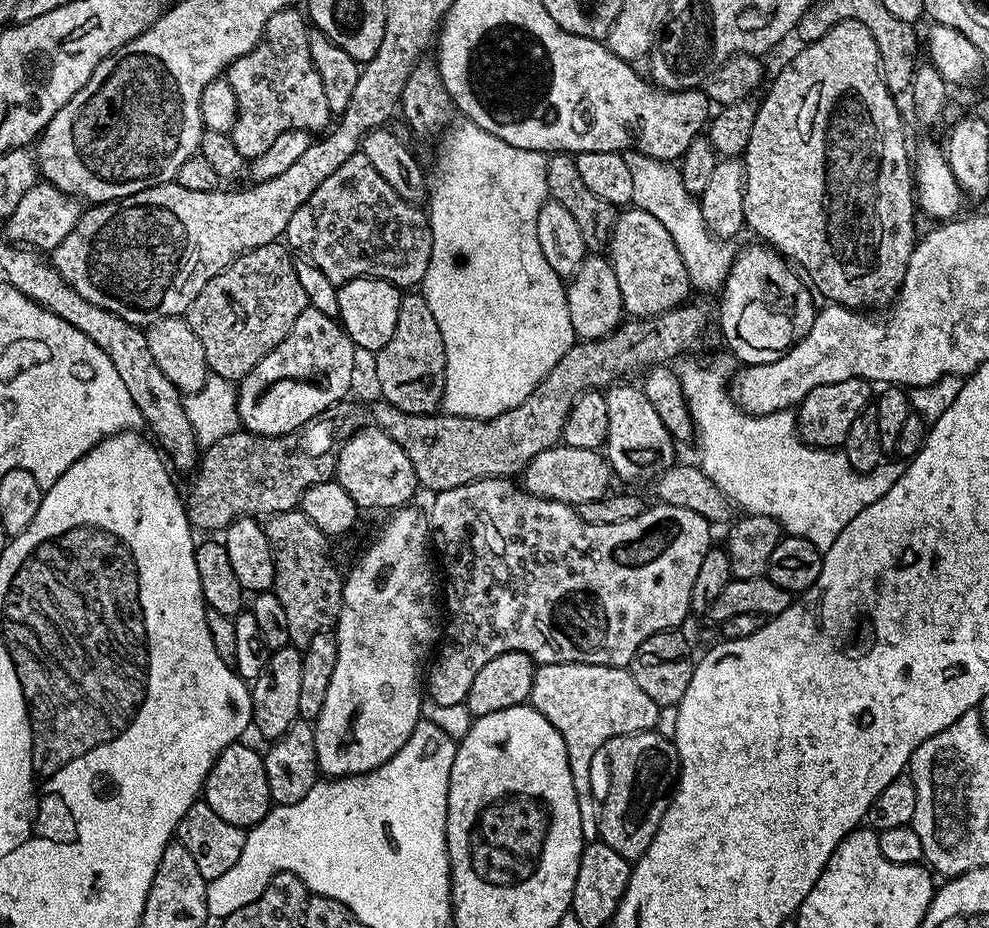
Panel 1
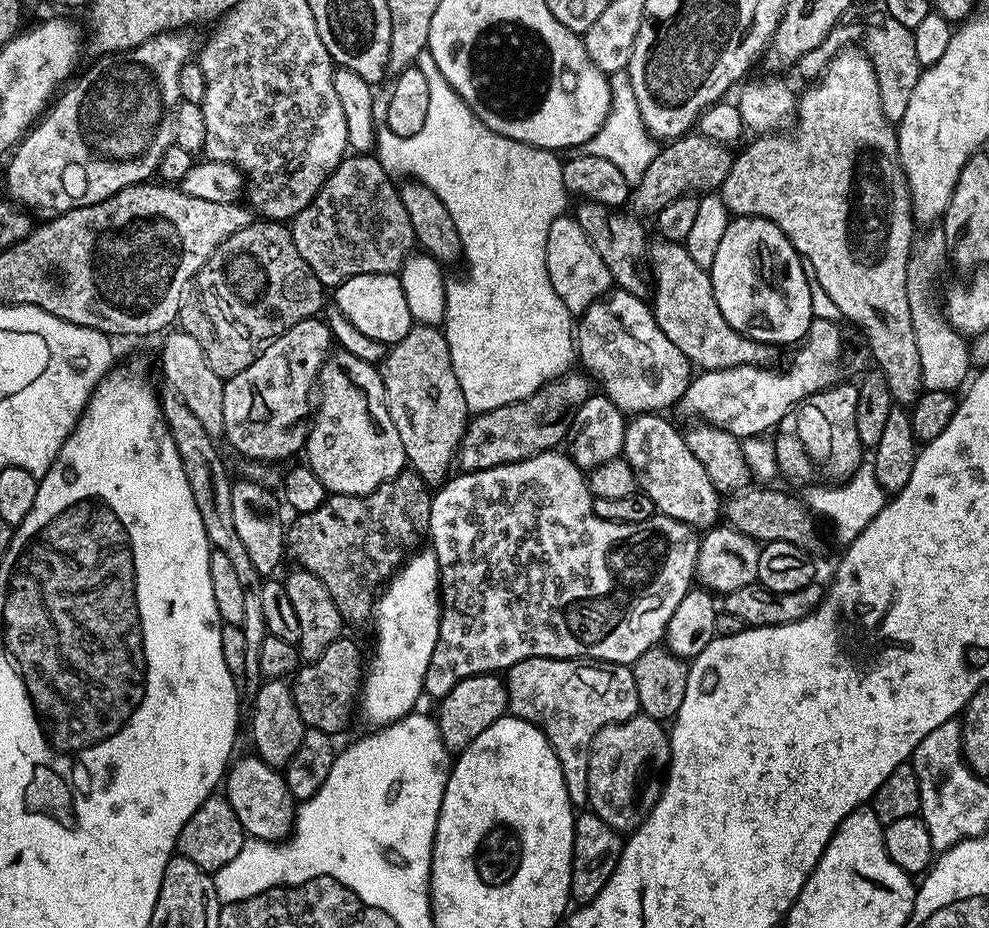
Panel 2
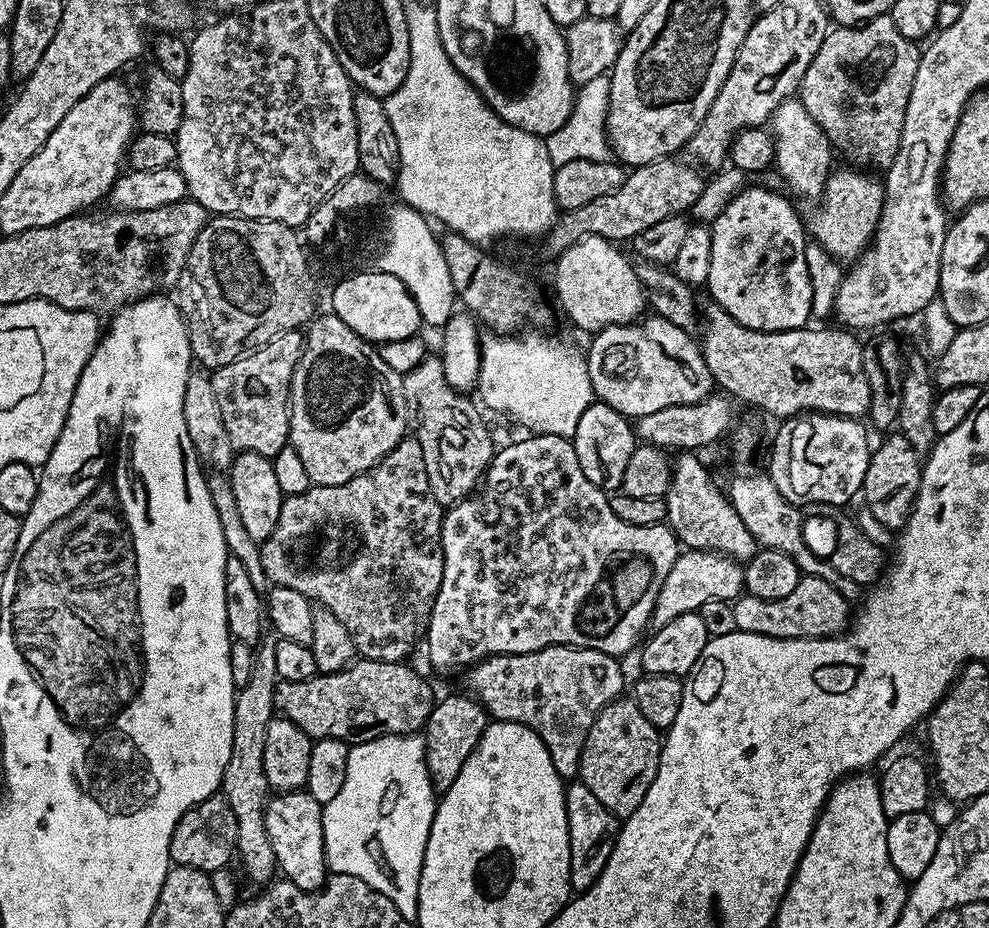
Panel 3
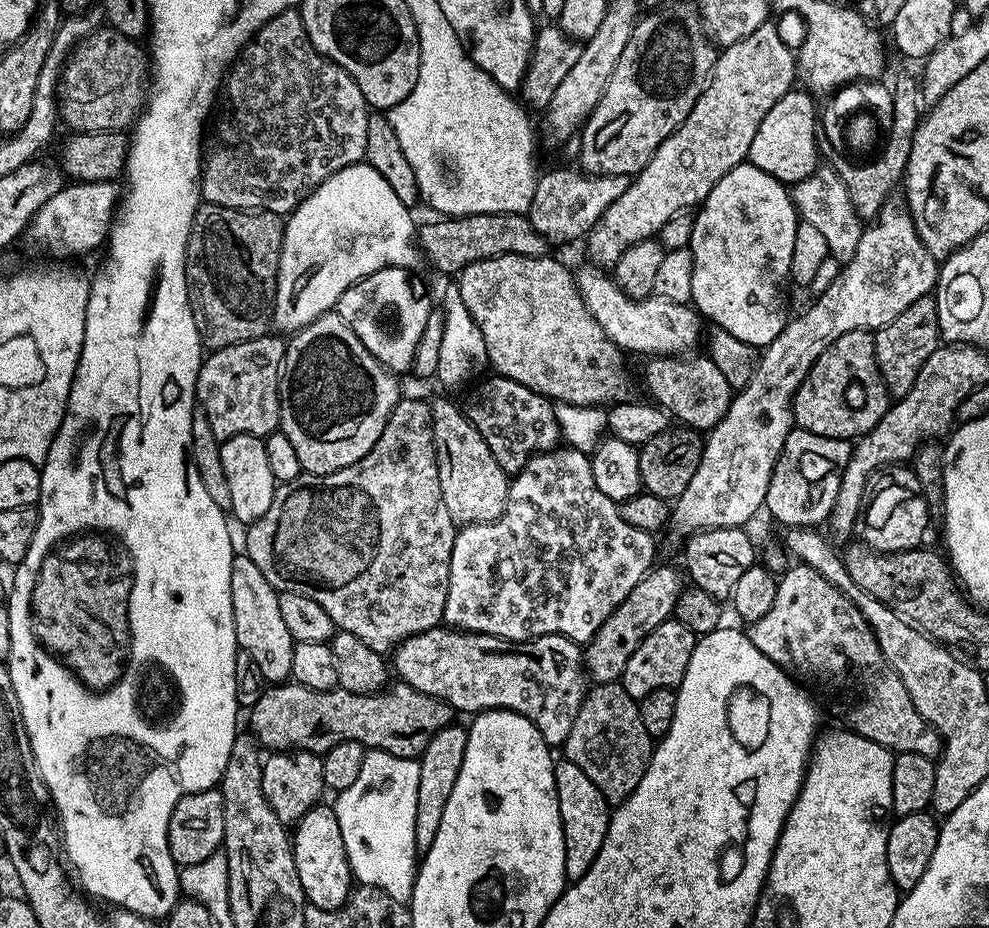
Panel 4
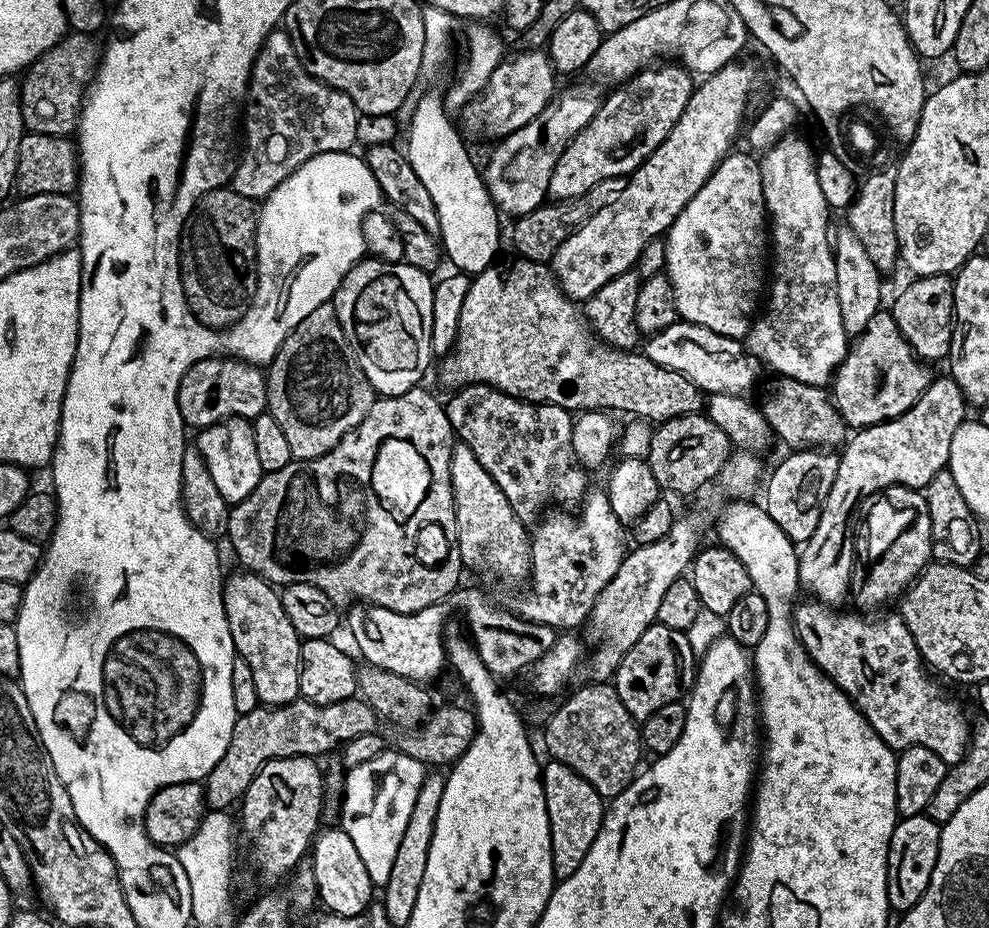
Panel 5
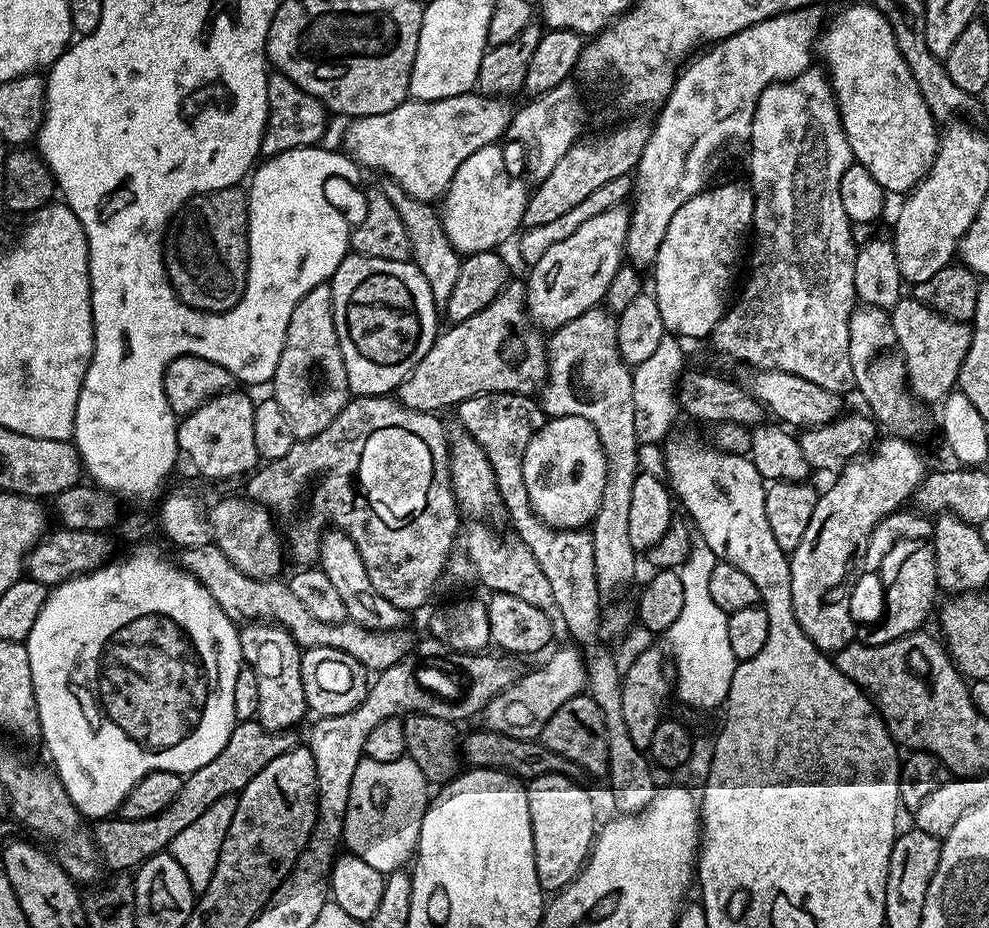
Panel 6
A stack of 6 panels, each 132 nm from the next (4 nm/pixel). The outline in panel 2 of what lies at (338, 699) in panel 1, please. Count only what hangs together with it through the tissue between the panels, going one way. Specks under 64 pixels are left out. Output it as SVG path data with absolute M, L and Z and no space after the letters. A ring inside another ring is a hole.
M417 550L407 557L387 581L384 593L379 593L374 604L374 621L376 620L376 653L372 661L367 661L366 671L362 676L362 708L364 716L372 726L392 724L401 720L417 707L416 699L424 692L426 670L430 666L430 654L440 637L440 567L436 553L431 550Z

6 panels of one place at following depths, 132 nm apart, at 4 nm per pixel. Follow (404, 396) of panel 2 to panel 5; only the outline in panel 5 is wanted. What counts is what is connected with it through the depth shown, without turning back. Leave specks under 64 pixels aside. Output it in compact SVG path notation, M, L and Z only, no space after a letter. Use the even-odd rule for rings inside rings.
M457 443L450 458L450 482L454 494L456 537L460 562L465 569L477 568L500 580L529 579L532 571L530 532L510 508L510 503L485 467L478 462L470 446Z

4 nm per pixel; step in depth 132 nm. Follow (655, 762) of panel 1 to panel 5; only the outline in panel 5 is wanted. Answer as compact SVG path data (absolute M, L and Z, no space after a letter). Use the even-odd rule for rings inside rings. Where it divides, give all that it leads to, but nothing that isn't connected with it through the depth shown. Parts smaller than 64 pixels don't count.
M588 682L585 688L567 696L563 697L565 700L561 702L560 709L549 718L544 728L547 755L586 778L586 782L590 782L600 796L611 798L622 794L641 767L640 724L630 710L626 710L622 698L618 698L615 683Z

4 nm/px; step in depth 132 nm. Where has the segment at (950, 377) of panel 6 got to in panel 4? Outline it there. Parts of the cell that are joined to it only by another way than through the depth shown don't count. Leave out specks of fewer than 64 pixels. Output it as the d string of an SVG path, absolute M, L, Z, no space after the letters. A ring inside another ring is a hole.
M862 329L850 330L850 334L842 334L838 342L834 342L812 364L808 376L798 386L796 397L792 400L792 418L797 428L804 428L826 438L855 441L867 436L869 430L888 413L890 397L884 381L878 378L876 370L876 352L872 349L874 336L871 331Z

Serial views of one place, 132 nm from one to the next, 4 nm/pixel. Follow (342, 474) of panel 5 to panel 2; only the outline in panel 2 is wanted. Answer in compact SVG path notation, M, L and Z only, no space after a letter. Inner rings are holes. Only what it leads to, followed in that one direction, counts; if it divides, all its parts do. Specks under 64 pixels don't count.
M411 470L399 472L390 482L378 486L365 496L338 496L329 495L318 506L318 510L299 513L296 521L286 528L286 552L297 561L299 567L314 574L330 590L330 598L338 606L342 618L349 625L360 624L364 619L371 617L374 612L374 592L376 576L388 578L400 567L402 561L409 554L421 547L420 539L425 539L430 522L430 506L433 493L429 485L425 484L420 475Z

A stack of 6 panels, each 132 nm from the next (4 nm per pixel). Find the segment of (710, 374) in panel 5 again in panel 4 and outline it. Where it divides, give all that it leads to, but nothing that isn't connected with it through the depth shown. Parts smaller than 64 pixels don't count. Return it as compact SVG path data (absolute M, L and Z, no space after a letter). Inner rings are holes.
M587 267L574 276L582 302L586 302L586 310L590 310L594 322L598 322L598 326L602 326L605 334L625 353L641 352L644 358L679 357L691 353L691 348L701 343L702 320L695 307L670 302L655 294L645 300L631 300L611 275L605 274L599 267Z

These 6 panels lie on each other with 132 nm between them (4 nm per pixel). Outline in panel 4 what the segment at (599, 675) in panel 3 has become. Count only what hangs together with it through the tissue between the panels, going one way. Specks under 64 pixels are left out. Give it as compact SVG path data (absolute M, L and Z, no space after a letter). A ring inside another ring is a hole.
M447 626L439 628L431 628L422 634L414 634L408 640L402 640L394 649L394 657L396 656L396 664L394 660L394 672L396 672L401 681L410 686L414 686L414 690L418 690L422 694L430 694L434 698L438 698L442 702L446 702L457 713L468 712L467 714L475 714L477 712L485 712L488 708L505 708L511 712L522 714L526 718L530 718L530 722L534 722L534 726L538 726L538 734L542 734L542 738L550 746L563 746L566 738L570 734L570 726L574 726L574 718L578 714L578 710L584 701L584 693L588 691L590 684L586 679L584 671L584 662L582 659L581 645L575 640L568 640L564 636L538 636L534 640L503 640L497 636L491 636L485 632L465 632Z

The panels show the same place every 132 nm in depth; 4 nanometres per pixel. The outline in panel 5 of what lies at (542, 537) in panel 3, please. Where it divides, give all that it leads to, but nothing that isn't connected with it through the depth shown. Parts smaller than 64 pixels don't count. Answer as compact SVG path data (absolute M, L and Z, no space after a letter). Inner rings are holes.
M589 491L583 499L575 514L565 514L563 511L549 511L531 529L530 547L532 549L532 571L530 573L530 585L532 584L532 596L524 600L523 615L529 620L545 624L557 630L576 630L579 624L589 619L592 615L592 607L602 594L602 590L618 574L618 566L622 566L624 557L628 555L630 548L626 543L626 528L610 510L607 491Z

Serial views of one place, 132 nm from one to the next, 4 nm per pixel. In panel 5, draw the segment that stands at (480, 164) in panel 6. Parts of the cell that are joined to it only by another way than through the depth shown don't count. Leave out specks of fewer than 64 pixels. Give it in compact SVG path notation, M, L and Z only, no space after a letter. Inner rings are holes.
M595 83L592 84L576 84L565 92L563 89L552 97L538 118L526 122L526 126L497 143L500 145L493 150L488 165L483 165L482 175L493 202L505 217L530 214L530 210L539 208L549 199L550 174L554 174L558 158L562 158L568 143L590 123L602 103L602 92L595 88Z

